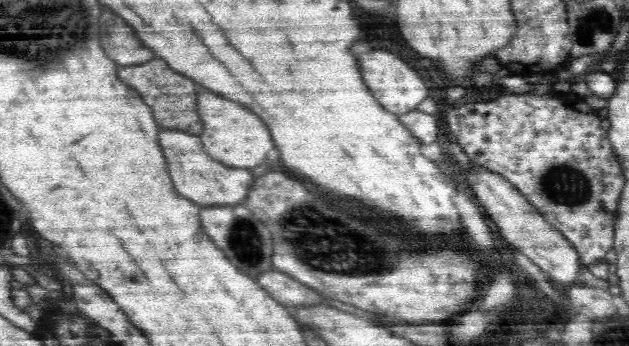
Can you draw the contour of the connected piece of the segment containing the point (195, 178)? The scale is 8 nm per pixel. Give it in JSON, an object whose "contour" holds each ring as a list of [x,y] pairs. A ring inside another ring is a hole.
{"contour":[[[167,129],[159,133],[159,145],[165,153],[165,159],[169,163],[169,173],[173,179],[173,185],[179,195],[199,203],[199,205],[234,206],[244,204],[244,201],[253,187],[255,179],[251,177],[249,169],[235,169],[216,161],[206,152],[200,136],[189,132]]]}

